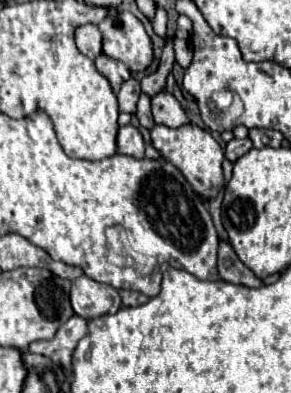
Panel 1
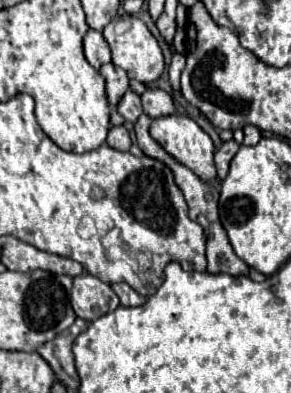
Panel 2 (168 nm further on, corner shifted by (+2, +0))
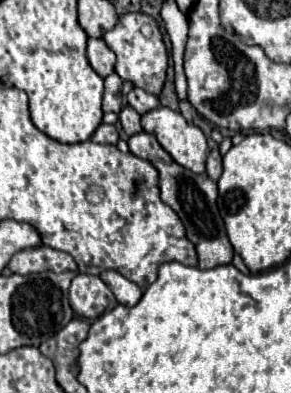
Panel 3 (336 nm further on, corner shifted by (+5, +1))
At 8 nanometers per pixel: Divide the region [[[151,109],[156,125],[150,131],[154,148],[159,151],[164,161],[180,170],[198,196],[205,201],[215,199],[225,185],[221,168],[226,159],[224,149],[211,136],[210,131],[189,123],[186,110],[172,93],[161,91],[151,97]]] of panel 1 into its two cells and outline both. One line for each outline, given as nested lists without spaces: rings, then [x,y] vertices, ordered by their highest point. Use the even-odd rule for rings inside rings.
[[[161,91],[151,97],[151,109],[155,125],[179,128],[190,122],[186,110],[170,92]]]
[[[163,124],[152,128],[151,141],[154,148],[159,151],[164,161],[176,166],[191,184],[194,192],[203,200],[215,199],[225,185],[222,163],[226,159],[224,149],[219,146],[208,130],[195,124],[182,124],[179,128],[170,128]]]

